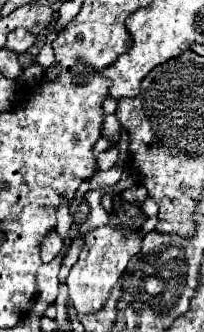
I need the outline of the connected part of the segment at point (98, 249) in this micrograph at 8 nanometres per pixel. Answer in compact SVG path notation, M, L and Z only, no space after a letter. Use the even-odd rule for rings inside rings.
M125 202L125 210L111 212L111 220L107 226L97 228L85 236L85 248L81 250L77 264L71 268L67 276L67 286L69 286L67 310L71 314L95 314L105 306L113 286L117 284L119 276L127 268L127 262L141 248L141 238L135 236L135 230L141 228L143 222L145 216L139 212L139 204ZM117 224L127 224L127 228L117 230Z

